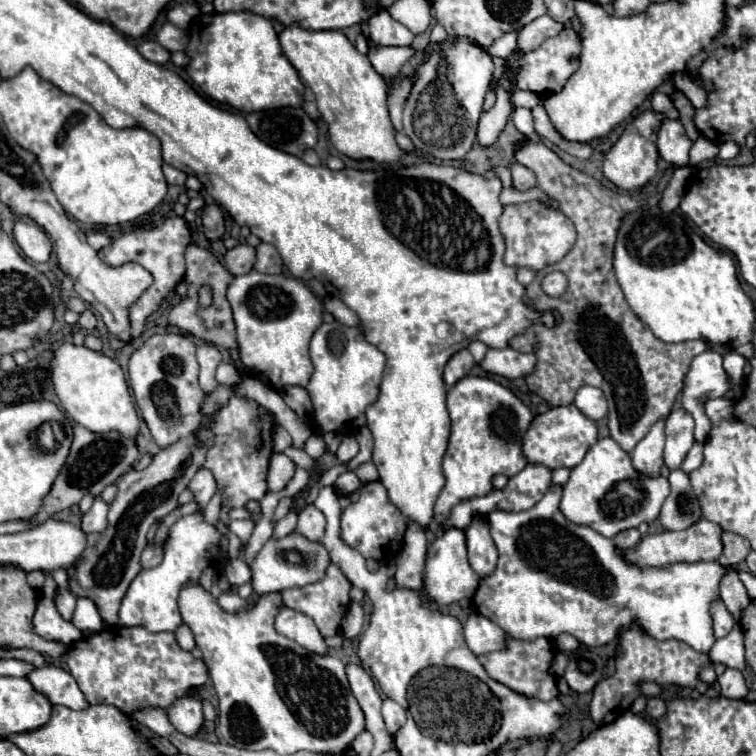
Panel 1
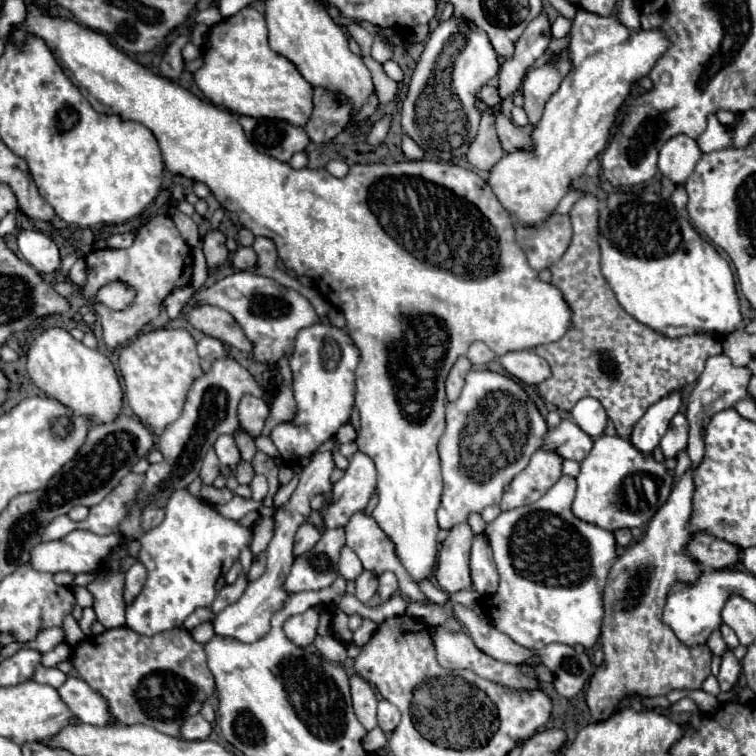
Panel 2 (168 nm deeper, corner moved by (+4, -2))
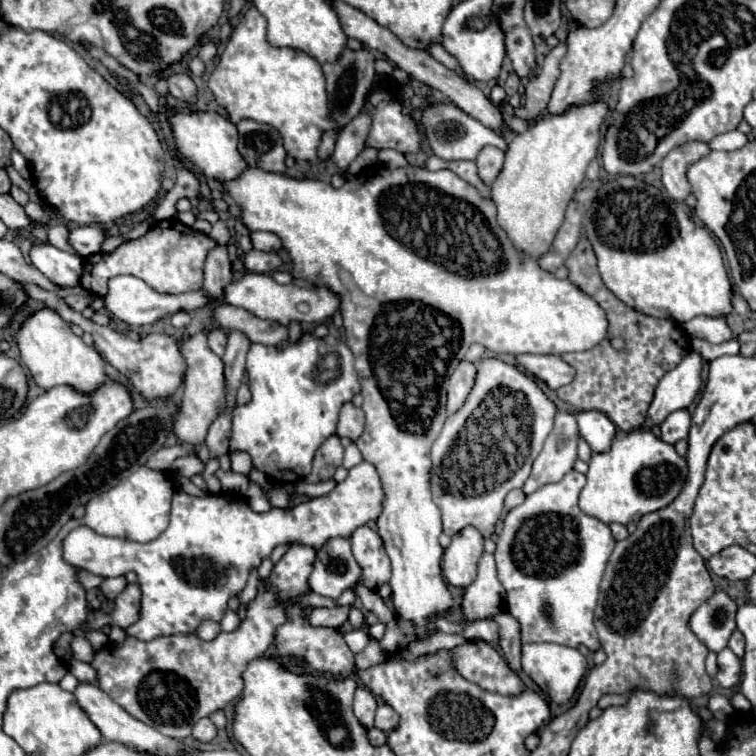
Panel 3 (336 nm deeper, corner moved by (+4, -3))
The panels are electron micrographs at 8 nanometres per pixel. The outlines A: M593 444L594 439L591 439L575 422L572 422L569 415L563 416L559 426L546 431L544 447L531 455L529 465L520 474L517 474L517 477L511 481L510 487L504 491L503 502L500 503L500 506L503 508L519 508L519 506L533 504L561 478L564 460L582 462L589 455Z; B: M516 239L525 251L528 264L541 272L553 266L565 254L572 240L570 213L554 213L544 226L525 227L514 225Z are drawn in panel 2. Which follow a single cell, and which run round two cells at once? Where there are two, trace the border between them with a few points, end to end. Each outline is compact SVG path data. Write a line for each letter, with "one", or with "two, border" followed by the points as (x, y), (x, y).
A: two, border (543, 448), (551, 449), (564, 459)
B: one

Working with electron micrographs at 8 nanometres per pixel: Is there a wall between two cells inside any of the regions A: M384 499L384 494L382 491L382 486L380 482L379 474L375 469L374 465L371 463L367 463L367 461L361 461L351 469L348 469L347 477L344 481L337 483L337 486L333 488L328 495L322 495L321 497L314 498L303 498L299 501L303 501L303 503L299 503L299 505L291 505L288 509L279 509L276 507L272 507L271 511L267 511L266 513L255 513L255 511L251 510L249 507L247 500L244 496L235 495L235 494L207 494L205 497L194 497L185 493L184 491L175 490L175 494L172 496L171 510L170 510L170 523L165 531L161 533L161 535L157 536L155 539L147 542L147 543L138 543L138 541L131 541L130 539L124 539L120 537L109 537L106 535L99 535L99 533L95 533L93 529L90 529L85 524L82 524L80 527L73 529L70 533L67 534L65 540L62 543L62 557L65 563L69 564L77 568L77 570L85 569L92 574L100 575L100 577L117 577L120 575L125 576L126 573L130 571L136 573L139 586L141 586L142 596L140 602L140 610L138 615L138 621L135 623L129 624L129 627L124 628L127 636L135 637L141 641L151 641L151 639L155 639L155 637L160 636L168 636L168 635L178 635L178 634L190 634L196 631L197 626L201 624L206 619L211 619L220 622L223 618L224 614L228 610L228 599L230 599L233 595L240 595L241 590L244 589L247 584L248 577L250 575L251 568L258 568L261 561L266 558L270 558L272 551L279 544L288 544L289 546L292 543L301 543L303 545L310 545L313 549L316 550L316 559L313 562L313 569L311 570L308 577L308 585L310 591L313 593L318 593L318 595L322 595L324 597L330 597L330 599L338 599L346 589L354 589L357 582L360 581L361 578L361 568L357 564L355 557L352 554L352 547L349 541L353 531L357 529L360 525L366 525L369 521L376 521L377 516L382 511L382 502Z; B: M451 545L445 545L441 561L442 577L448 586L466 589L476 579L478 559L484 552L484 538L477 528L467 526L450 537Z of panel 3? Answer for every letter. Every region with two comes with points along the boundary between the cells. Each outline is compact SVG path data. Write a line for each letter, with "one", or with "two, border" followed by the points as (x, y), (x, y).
A: two, border (348, 539), (342, 536), (333, 536), (315, 549)
B: one

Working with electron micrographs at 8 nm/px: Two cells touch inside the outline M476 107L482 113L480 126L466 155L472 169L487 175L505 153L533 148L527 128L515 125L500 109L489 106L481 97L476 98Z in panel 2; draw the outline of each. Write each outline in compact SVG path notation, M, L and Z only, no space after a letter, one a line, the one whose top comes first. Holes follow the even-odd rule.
M481 97L476 98L476 107L480 113L493 115L497 137L501 142L502 150L506 153L533 148L527 128L515 125L500 109L489 106Z
M482 113L477 136L467 151L466 160L472 169L487 175L505 153L495 131L493 115Z

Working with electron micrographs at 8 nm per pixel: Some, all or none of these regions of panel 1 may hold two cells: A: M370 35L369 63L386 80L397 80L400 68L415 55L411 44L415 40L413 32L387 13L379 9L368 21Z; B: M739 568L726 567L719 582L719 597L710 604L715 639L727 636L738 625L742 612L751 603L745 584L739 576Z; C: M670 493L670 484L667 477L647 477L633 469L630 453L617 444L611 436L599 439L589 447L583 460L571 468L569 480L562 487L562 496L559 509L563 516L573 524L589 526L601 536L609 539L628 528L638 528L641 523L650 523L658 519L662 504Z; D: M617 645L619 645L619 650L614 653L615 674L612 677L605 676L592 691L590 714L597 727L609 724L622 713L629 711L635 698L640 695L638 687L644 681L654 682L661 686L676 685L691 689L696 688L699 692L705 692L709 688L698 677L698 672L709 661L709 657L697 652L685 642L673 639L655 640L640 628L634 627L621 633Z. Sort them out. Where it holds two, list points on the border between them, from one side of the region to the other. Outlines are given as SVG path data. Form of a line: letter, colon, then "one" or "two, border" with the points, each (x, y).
A: two, border (370, 42), (379, 43), (382, 46), (410, 46)
B: two, border (720, 596), (726, 609), (737, 621)
C: one
D: one

